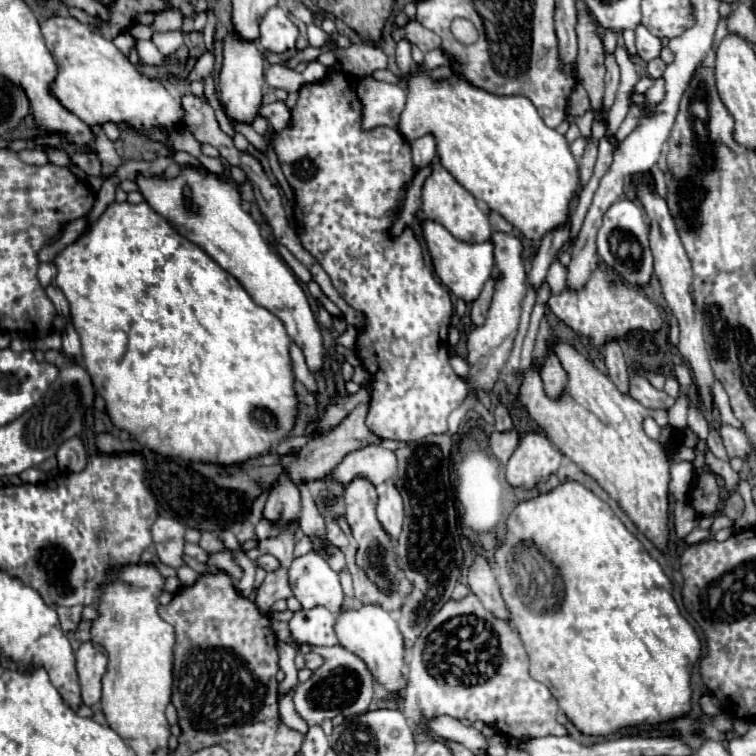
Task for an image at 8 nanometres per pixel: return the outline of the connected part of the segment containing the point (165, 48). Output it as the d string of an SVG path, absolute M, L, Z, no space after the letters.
M182 30L156 32L156 34L152 34L152 42L164 56L170 56L184 44L184 32Z

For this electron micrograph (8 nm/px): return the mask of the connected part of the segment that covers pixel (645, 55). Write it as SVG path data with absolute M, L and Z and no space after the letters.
M638 26L636 30L636 50L638 50L638 56L646 62L650 62L652 58L660 56L660 40L656 36L652 36L644 26Z

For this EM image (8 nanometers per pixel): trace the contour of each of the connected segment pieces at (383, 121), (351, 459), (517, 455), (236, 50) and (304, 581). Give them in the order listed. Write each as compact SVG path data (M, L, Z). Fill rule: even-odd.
M366 76L358 82L356 92L362 102L364 130L372 130L376 126L398 128L398 120L406 104L406 92L398 84L380 82L374 76Z
M368 444L342 458L338 468L330 472L330 480L346 486L354 476L368 478L374 486L394 478L396 456L392 450L384 450L378 444Z
M528 430L520 436L520 446L518 450L512 454L512 458L506 464L506 478L510 486L520 486L520 488L532 488L536 486L540 480L546 480L552 472L556 472L560 468L564 460L564 454L552 444L552 440L538 430Z
M230 32L228 38L224 40L224 66L218 84L218 94L226 110L226 116L238 124L252 124L258 118L262 106L262 88L264 88L262 54L256 50L254 42L240 40L236 34Z
M316 552L294 558L288 568L288 580L302 608L322 604L334 614L342 608L344 592L338 574Z

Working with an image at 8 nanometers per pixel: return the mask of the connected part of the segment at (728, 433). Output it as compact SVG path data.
M720 424L718 430L722 434L722 440L724 440L724 446L728 450L728 456L740 456L740 458L748 456L750 446L748 446L744 434L738 428L732 428L728 424Z

